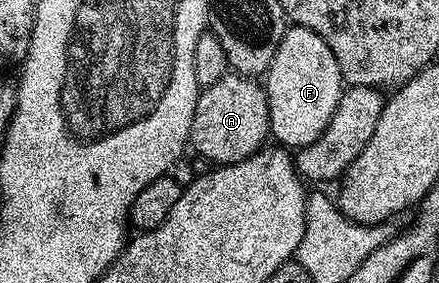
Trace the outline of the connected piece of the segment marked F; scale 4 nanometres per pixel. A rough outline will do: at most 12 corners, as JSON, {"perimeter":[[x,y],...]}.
{"perimeter":[[285,29],[262,85],[284,148],[314,144],[346,88],[326,40]]}

